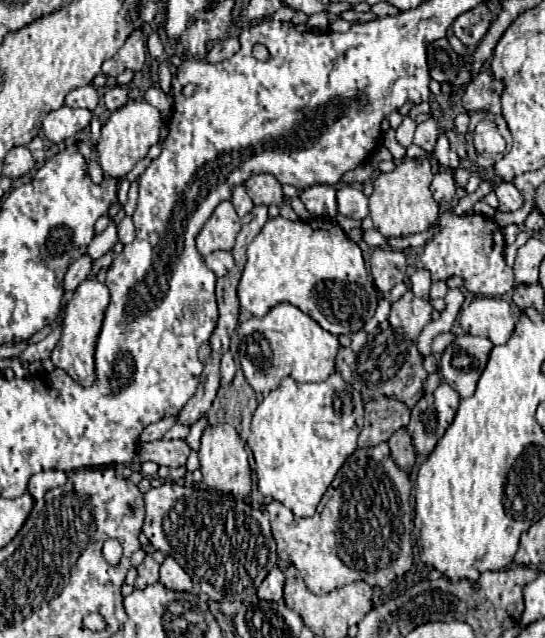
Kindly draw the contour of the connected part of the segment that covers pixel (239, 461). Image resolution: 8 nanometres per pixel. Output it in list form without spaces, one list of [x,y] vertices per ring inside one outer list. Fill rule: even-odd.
[[[218,424],[218,426],[208,426],[202,434],[200,440],[200,470],[202,470],[202,480],[218,490],[232,494],[236,499],[243,499],[250,494],[250,466],[248,466],[248,454],[244,450],[244,442],[240,440],[238,432],[230,424]]]

